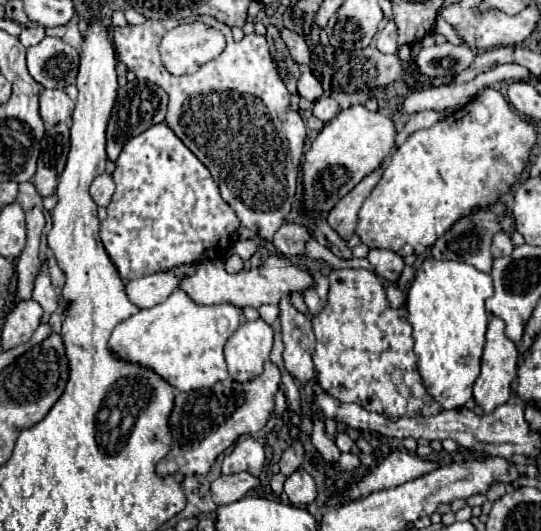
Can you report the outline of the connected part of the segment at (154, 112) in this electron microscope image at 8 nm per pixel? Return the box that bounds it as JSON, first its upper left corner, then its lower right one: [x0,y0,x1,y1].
[106,83,168,161]

